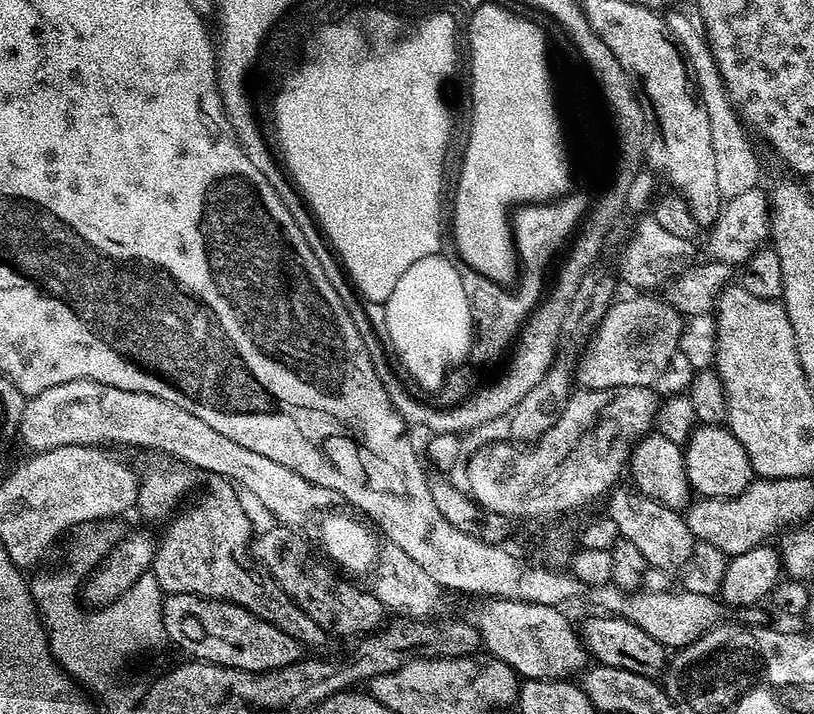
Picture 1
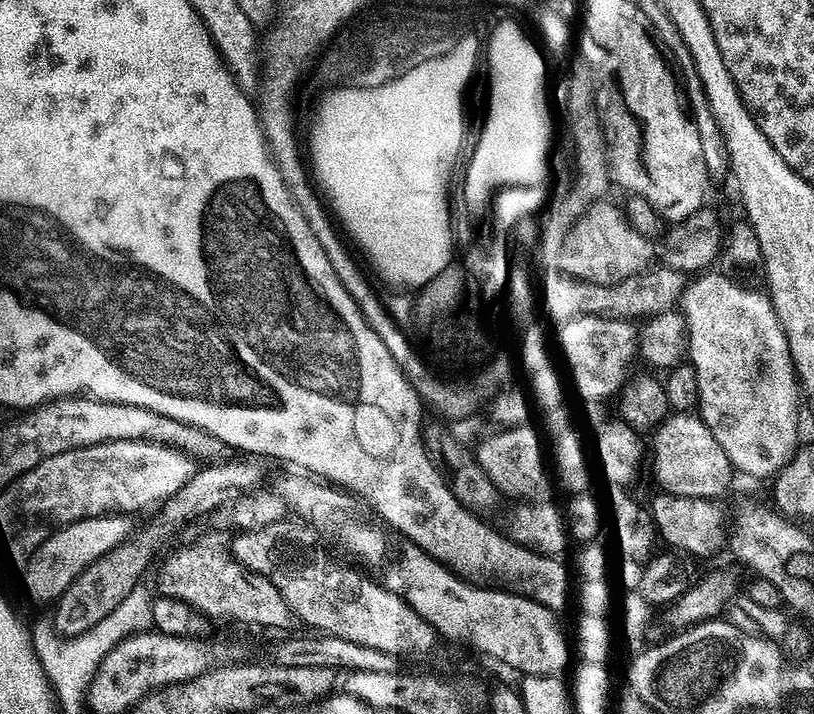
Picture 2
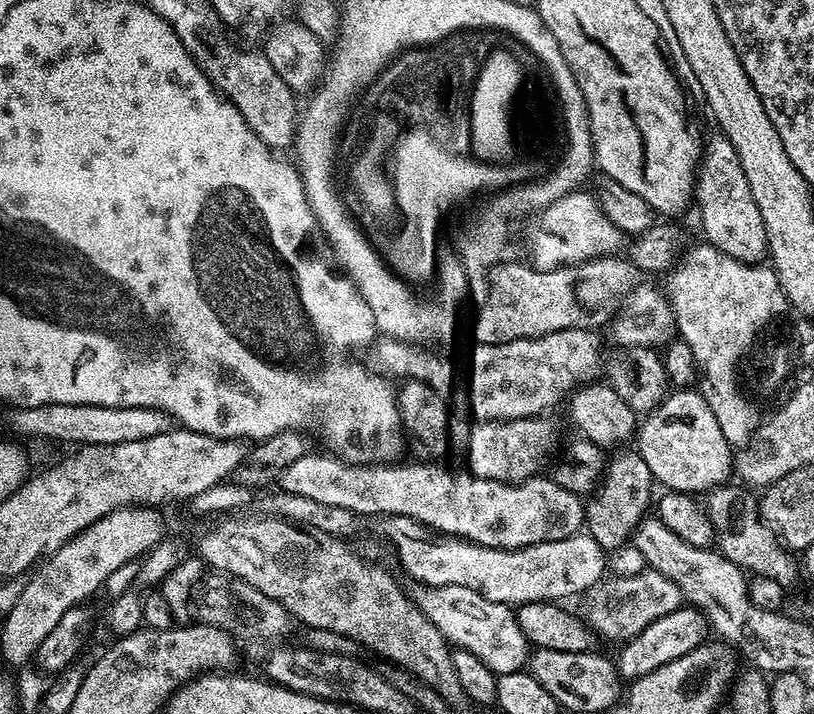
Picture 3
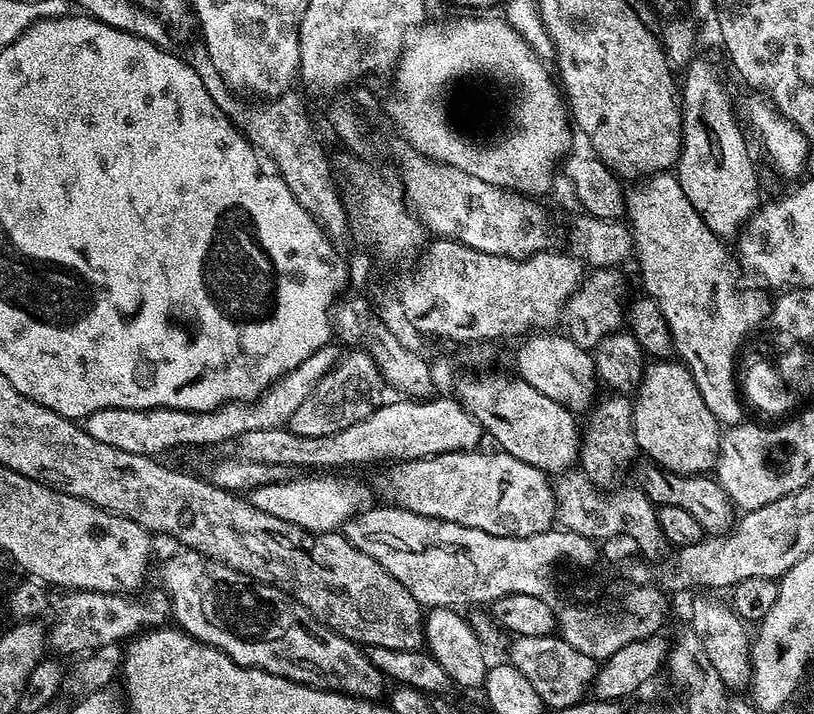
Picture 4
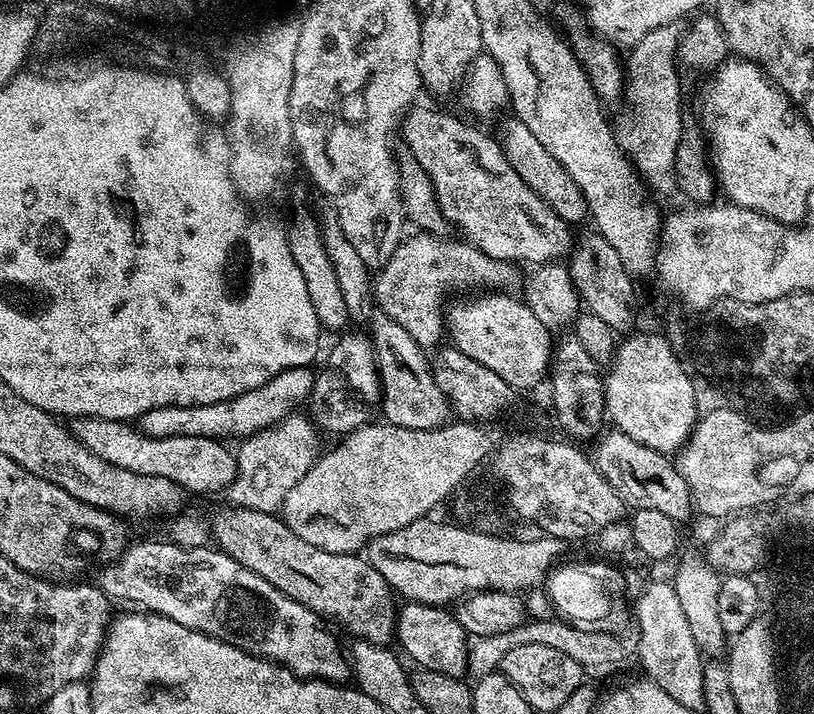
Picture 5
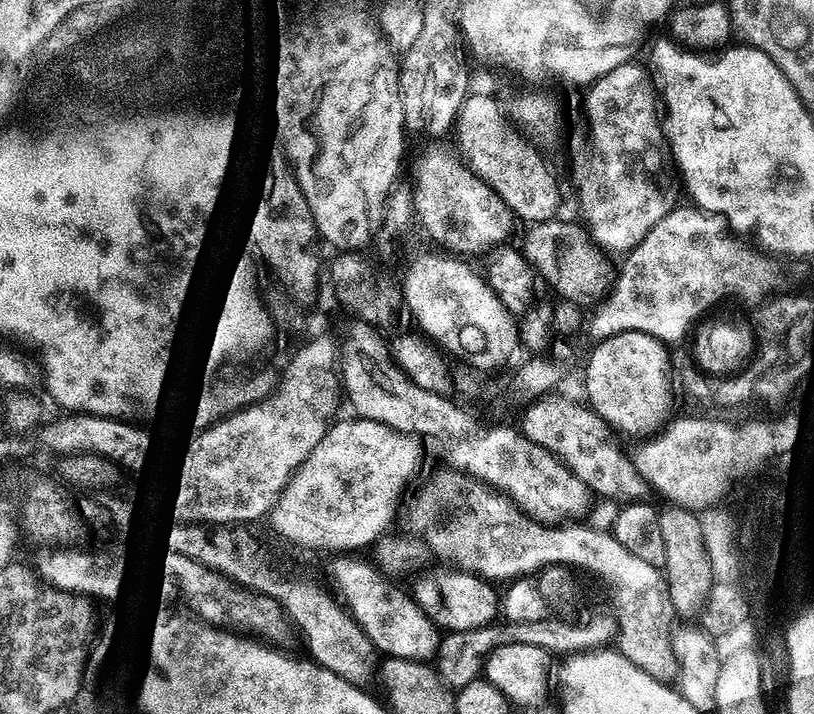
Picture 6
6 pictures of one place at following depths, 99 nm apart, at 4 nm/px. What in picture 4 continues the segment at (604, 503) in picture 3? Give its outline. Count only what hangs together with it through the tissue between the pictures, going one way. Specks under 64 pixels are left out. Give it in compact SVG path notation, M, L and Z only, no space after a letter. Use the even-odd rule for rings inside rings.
M613 393L603 398L589 411L588 422L584 424L581 435L578 464L581 472L600 489L613 489L624 468L631 464L635 456L639 455L636 435L633 428L633 401L624 394Z

